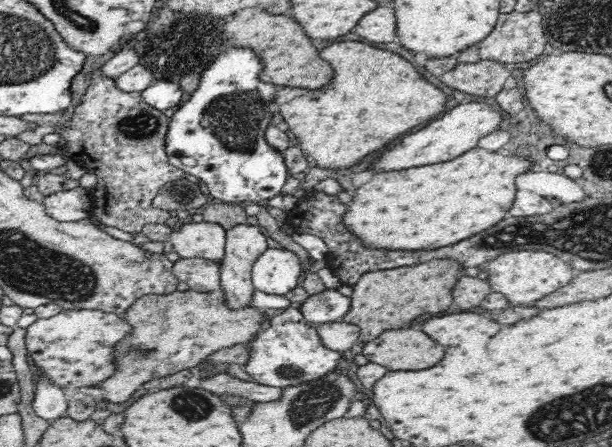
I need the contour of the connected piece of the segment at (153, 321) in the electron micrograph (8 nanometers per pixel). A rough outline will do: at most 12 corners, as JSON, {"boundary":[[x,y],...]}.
{"boundary":[[223,291],[147,294],[121,318],[109,378],[121,404],[141,384],[249,342],[263,316]]}

